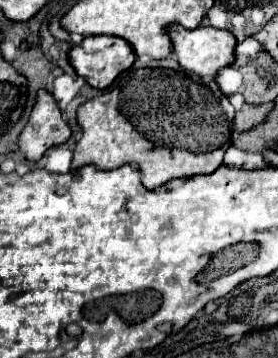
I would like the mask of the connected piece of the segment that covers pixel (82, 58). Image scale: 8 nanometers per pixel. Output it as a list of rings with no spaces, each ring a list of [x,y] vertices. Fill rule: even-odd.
[[[113,35],[85,37],[81,45],[69,51],[69,63],[75,73],[100,90],[109,87],[119,73],[133,65],[133,61],[135,53],[127,41]]]

